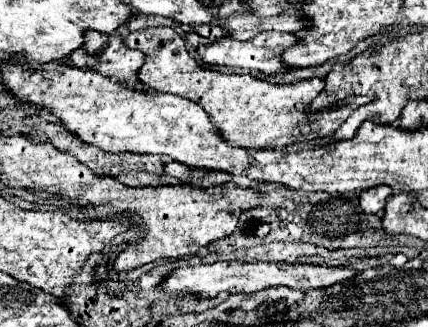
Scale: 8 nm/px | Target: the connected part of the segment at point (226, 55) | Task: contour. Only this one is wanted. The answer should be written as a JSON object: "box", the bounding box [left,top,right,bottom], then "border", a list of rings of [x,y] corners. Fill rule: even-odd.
{"box":[198,31,296,75],"border":[[[264,31],[250,41],[222,39],[218,43],[208,45],[208,47],[200,47],[198,55],[208,65],[226,65],[226,67],[238,67],[238,69],[254,69],[254,71],[262,71],[266,75],[282,75],[288,71],[288,65],[282,65],[280,53],[284,49],[288,49],[288,45],[296,45],[296,35],[278,33],[278,31]]]}

